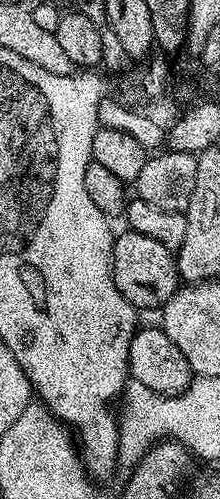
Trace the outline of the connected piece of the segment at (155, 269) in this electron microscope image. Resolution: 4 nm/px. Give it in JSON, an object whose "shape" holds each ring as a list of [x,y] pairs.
{"shape":[[[127,228],[124,234],[114,239],[111,244],[111,275],[125,300],[135,307],[136,311],[158,311],[175,295],[181,285],[179,264],[176,255],[169,248],[157,244],[149,236]]]}

